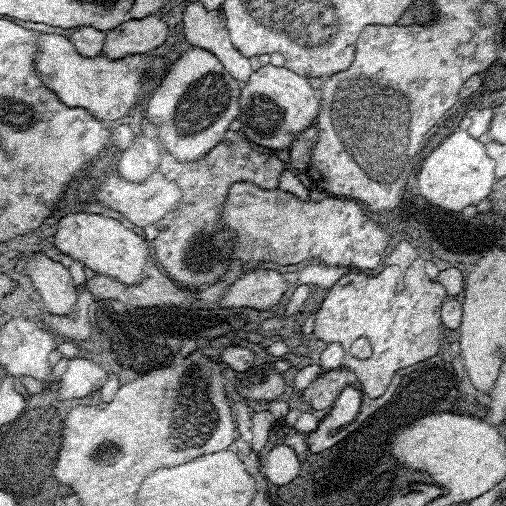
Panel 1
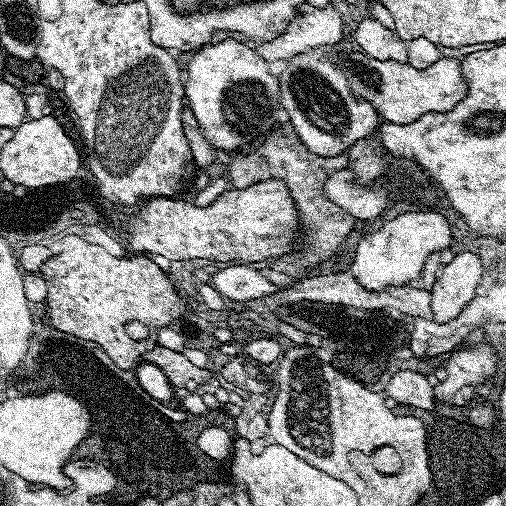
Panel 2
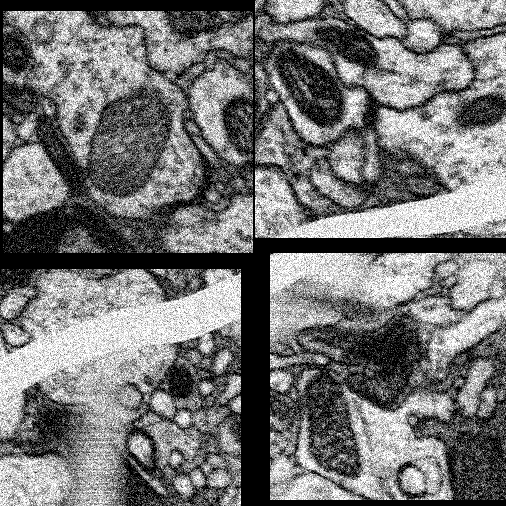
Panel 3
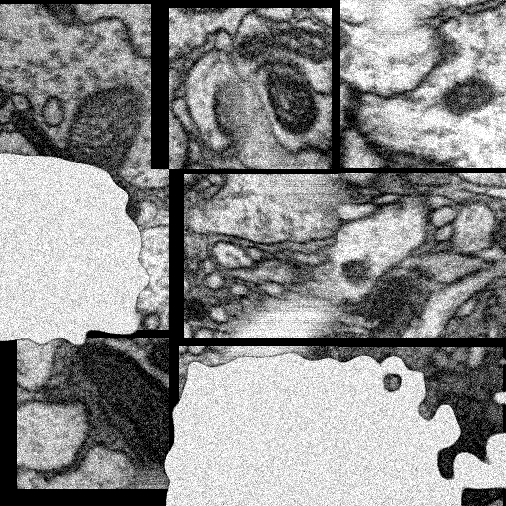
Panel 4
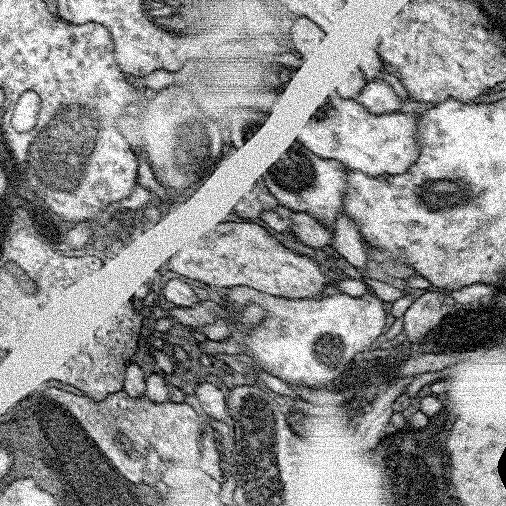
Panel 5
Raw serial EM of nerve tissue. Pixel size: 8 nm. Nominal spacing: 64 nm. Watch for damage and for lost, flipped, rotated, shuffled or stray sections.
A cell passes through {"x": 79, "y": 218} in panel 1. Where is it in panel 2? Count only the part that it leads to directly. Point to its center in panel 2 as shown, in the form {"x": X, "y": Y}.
{"x": 398, "y": 252}

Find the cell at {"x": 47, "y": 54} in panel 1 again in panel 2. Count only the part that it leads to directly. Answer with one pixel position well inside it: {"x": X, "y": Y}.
{"x": 401, "y": 94}

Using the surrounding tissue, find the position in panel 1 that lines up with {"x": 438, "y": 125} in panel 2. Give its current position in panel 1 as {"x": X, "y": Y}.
{"x": 75, "y": 123}

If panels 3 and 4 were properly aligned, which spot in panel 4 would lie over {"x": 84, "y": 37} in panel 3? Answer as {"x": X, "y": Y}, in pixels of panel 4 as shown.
{"x": 47, "y": 37}

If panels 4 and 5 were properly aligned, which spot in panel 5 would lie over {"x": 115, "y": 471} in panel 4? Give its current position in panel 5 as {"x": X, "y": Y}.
{"x": 41, "y": 504}

